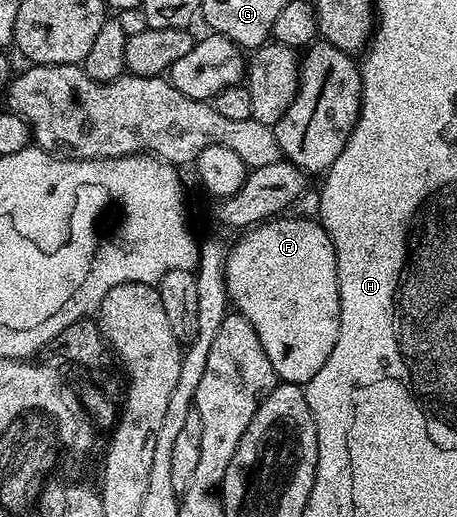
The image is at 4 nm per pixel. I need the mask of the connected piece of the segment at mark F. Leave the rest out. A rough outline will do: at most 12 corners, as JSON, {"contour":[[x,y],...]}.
{"contour":[[320,221],[246,229],[225,293],[281,382],[339,340],[337,249]]}

